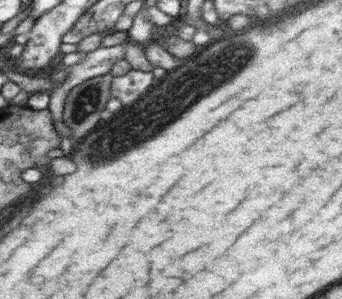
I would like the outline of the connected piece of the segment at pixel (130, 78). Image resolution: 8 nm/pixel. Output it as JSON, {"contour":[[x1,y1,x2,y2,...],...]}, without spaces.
{"contour":[[131,69,129,72,115,76,111,84,113,97,120,100,123,106,129,107,137,100,141,100,157,84,153,78,153,72,144,72]]}

